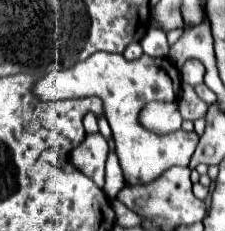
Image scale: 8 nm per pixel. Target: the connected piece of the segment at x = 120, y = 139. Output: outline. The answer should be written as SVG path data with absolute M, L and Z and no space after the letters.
M94 53L92 57L76 63L70 69L50 71L32 87L32 93L40 101L60 101L87 95L100 97L104 101L106 119L112 127L112 135L116 141L116 155L120 159L120 167L128 185L150 183L174 165L186 167L198 145L195 131L186 132L180 129L174 133L156 135L138 123L138 113L146 103L178 99L180 73L176 65L166 57L156 59L150 55L142 55L136 61L126 61L124 55L118 53Z

